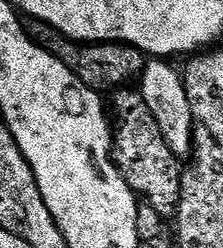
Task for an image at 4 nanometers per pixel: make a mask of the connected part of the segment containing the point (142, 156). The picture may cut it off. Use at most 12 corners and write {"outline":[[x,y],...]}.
{"outline":[[139,88],[110,97],[116,168],[165,219],[182,163]]}

